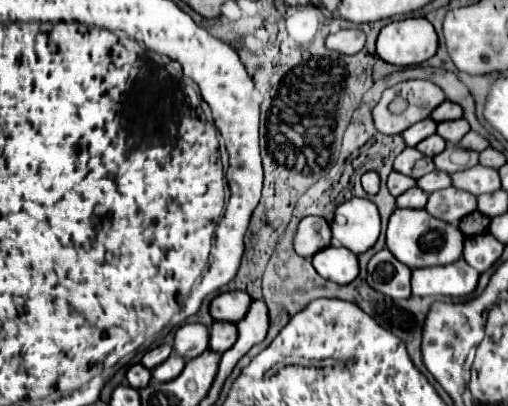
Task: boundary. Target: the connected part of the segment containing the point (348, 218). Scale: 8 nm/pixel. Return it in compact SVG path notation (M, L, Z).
M350 199L336 209L330 225L332 235L352 253L360 255L368 251L380 235L378 207L370 199Z

